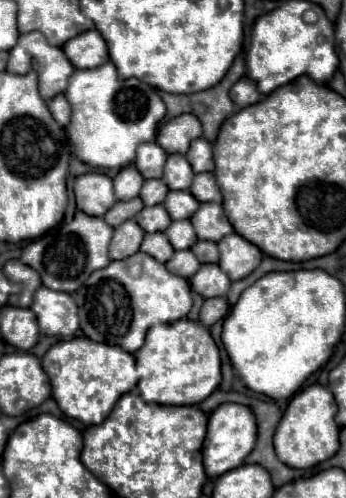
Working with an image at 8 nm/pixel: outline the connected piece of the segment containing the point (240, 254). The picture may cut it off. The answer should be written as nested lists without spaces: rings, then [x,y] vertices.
[[[225,235],[219,243],[219,267],[229,275],[231,281],[247,277],[263,259],[263,253],[257,245],[241,239],[241,235]]]

